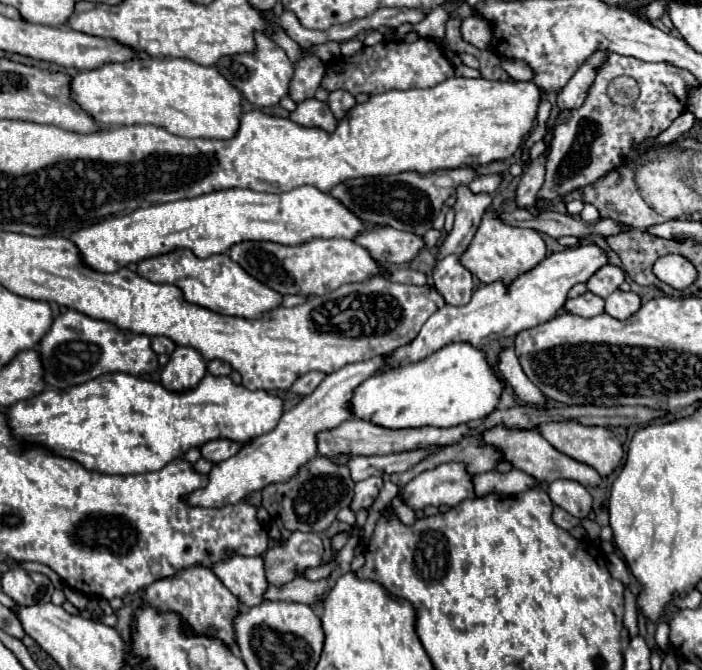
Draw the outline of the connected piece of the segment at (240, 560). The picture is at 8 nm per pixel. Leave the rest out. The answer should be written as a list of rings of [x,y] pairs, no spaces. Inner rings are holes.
[[[228,551],[228,557],[212,565],[214,575],[238,597],[246,607],[262,603],[262,593],[268,587],[260,557],[242,557]]]

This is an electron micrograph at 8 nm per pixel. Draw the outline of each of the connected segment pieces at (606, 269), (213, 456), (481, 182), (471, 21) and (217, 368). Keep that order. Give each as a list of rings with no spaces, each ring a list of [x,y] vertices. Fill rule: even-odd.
[[[606,263],[604,267],[600,267],[600,269],[586,281],[586,287],[588,287],[590,293],[606,299],[612,291],[616,291],[616,289],[624,283],[624,279],[626,279],[626,273],[624,273],[620,267],[612,265],[612,263]]]
[[[216,439],[216,441],[208,441],[200,447],[200,453],[204,459],[212,461],[212,463],[220,463],[224,459],[230,459],[232,455],[236,455],[236,451],[240,449],[240,443],[228,441],[228,439]]]
[[[500,173],[480,175],[480,177],[476,177],[476,179],[470,183],[470,189],[472,189],[474,193],[480,193],[480,191],[484,191],[484,193],[494,193],[500,183],[502,183],[502,175],[500,175]]]
[[[478,13],[470,15],[468,19],[464,19],[460,31],[462,31],[462,37],[468,43],[472,43],[474,47],[478,47],[478,49],[488,49],[490,47],[492,25],[484,17],[480,17]]]
[[[218,359],[208,361],[208,373],[212,373],[212,375],[230,375],[230,371],[232,371],[232,367],[224,361],[218,361]]]

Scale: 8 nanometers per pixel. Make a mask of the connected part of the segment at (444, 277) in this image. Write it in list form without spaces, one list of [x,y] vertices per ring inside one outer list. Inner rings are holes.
[[[456,255],[436,259],[432,269],[434,289],[444,297],[448,305],[466,305],[474,291],[472,273],[460,265]]]

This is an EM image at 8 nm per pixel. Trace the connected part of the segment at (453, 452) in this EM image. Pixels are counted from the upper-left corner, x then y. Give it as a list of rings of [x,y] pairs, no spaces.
[[[464,441],[464,445],[456,445],[456,449],[438,449],[436,453],[424,457],[418,465],[410,467],[404,473],[390,475],[392,483],[398,487],[404,487],[408,481],[412,481],[416,475],[420,475],[426,469],[434,469],[442,463],[464,463],[468,475],[486,473],[496,467],[500,459],[500,453],[496,449],[488,449],[488,445],[480,445],[480,441]]]

